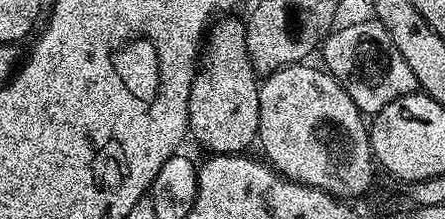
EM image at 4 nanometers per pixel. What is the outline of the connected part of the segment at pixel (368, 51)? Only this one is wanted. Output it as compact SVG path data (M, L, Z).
M377 20L369 21L339 25L326 35L320 47L321 65L345 88L348 96L352 96L363 116L378 114L388 108L392 100L400 100L400 96L408 96L419 89L416 75L408 68L404 56L400 56L400 48L396 48L392 36L388 36L388 28Z

